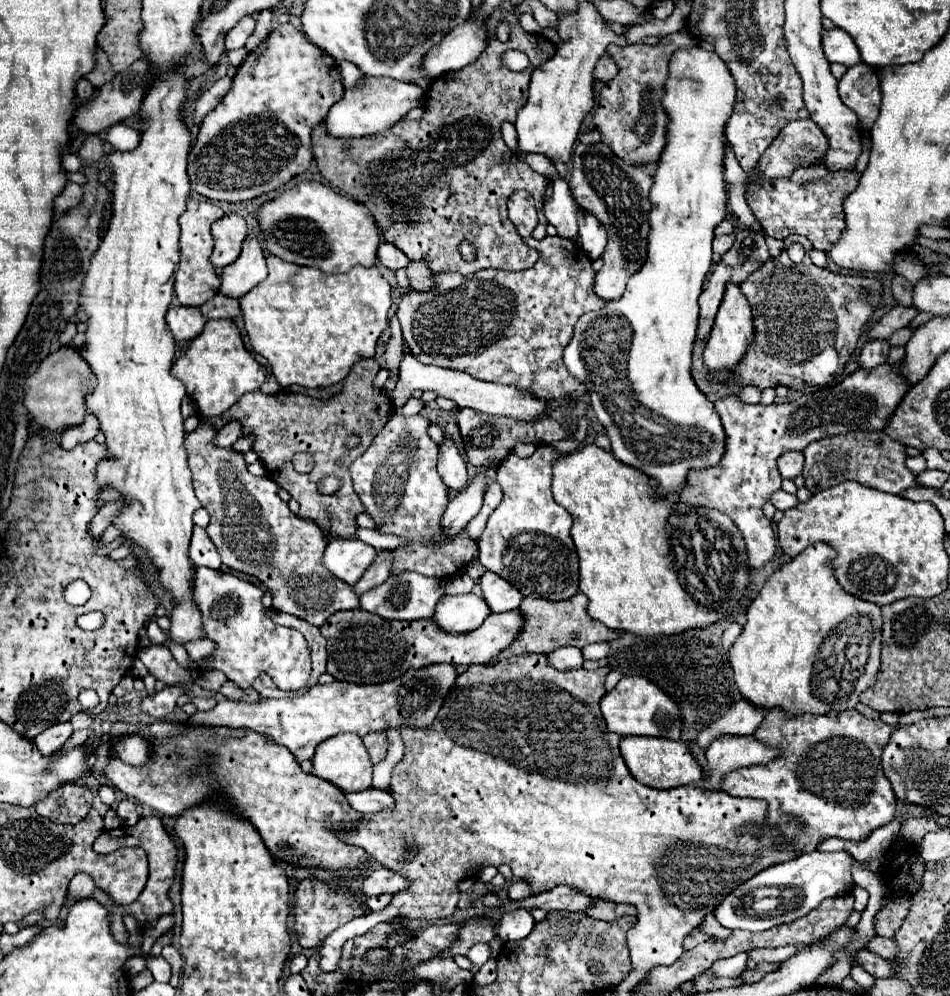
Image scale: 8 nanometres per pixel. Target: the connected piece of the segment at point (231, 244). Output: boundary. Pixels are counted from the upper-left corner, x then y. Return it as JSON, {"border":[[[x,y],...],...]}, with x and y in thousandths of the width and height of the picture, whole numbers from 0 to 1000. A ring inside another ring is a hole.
{"border":[[[236,216],[223,226],[225,238],[225,252],[223,252],[223,266],[238,268],[253,256],[255,242],[259,240],[259,222],[253,216]]]}

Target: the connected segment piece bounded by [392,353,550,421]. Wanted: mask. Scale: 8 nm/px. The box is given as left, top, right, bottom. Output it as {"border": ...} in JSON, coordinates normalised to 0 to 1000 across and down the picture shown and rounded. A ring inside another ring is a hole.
{"border":[[[429,354],[421,364],[421,383],[417,385],[417,389],[413,393],[415,409],[425,409],[436,391],[457,393],[463,399],[472,399],[472,401],[480,403],[482,409],[495,409],[499,413],[514,415],[514,417],[531,417],[531,419],[547,421],[547,423],[562,423],[562,421],[577,419],[577,405],[579,405],[577,401],[568,401],[568,399],[564,399],[564,397],[560,397],[560,395],[556,395],[547,389],[501,383],[493,374],[486,374],[486,372],[446,366],[446,364],[440,364],[440,360],[436,360],[436,356]]]}

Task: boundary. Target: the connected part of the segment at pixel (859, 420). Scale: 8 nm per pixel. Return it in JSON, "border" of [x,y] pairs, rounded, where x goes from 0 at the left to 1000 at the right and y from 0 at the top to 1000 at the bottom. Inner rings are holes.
{"border":[[[931,364],[918,372],[903,370],[886,385],[846,395],[834,405],[785,407],[773,397],[760,399],[752,405],[752,411],[756,413],[764,435],[762,457],[756,467],[724,475],[716,503],[764,515],[783,537],[789,569],[798,571],[815,559],[817,551],[815,533],[802,515],[802,507],[823,487],[823,479],[817,469],[819,459],[832,451],[844,453],[859,441],[897,433],[901,427],[909,433],[928,433],[931,425],[935,425],[939,413],[954,393],[956,383],[947,377],[947,372],[941,372],[935,368],[935,364]]]}

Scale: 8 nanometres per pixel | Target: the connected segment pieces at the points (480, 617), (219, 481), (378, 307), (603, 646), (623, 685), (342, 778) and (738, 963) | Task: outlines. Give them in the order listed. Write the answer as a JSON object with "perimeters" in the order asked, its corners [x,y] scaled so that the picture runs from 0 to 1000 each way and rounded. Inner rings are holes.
{"perimeters":[[[[499,595],[467,597],[459,607],[457,623],[472,636],[493,636],[518,615],[514,605]]],[[[211,427],[206,433],[198,435],[194,441],[194,449],[198,455],[198,469],[202,473],[202,489],[215,511],[221,515],[221,527],[225,527],[225,535],[219,535],[232,561],[238,569],[251,575],[259,575],[269,579],[278,589],[286,595],[286,609],[297,615],[305,615],[322,626],[339,630],[341,623],[360,611],[377,611],[379,599],[371,587],[354,581],[341,567],[339,557],[343,551],[343,543],[339,533],[326,525],[316,521],[303,511],[293,499],[293,487],[284,479],[267,479],[261,475],[257,459],[246,455],[244,451],[229,451],[223,449],[227,433],[219,427]]],[[[282,256],[280,262],[284,270],[282,280],[261,292],[253,300],[253,308],[265,350],[280,358],[297,389],[347,389],[364,381],[379,360],[396,360],[396,346],[402,332],[408,328],[408,310],[413,306],[413,288],[396,268],[385,270],[375,266],[364,276],[345,276],[337,270],[301,264],[288,256]]],[[[621,646],[621,648],[615,648],[611,654],[615,662],[636,662],[640,656],[640,646]]],[[[655,680],[644,696],[638,696],[632,704],[632,714],[636,718],[636,724],[642,734],[651,736],[653,740],[663,738],[680,738],[680,740],[703,740],[714,744],[718,726],[716,726],[716,714],[703,698],[699,698],[688,686],[682,686],[678,680]]],[[[358,736],[337,746],[333,750],[328,768],[331,768],[331,778],[352,786],[360,794],[383,794],[392,788],[392,764],[387,762],[385,750],[375,736]]],[[[775,957],[773,961],[766,961],[766,963],[756,963],[749,969],[747,977],[756,981],[779,981],[785,973],[785,963],[787,963],[785,957]]]]}

